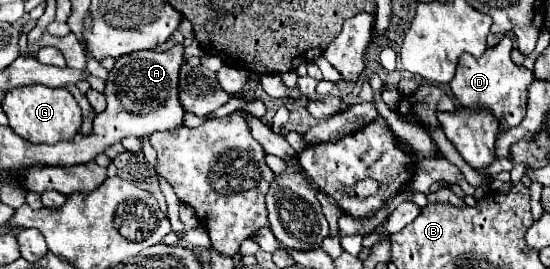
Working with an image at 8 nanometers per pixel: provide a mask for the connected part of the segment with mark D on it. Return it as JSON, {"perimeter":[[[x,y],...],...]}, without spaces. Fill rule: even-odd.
{"perimeter":[[[505,36],[497,46],[491,50],[485,50],[481,58],[473,58],[469,54],[463,54],[457,60],[457,72],[451,80],[451,92],[465,108],[479,108],[485,106],[493,112],[495,118],[505,120],[507,126],[519,126],[525,118],[525,104],[527,104],[527,86],[533,82],[533,72],[529,72],[523,66],[515,66],[511,62],[511,48],[513,42],[509,36]]]}

